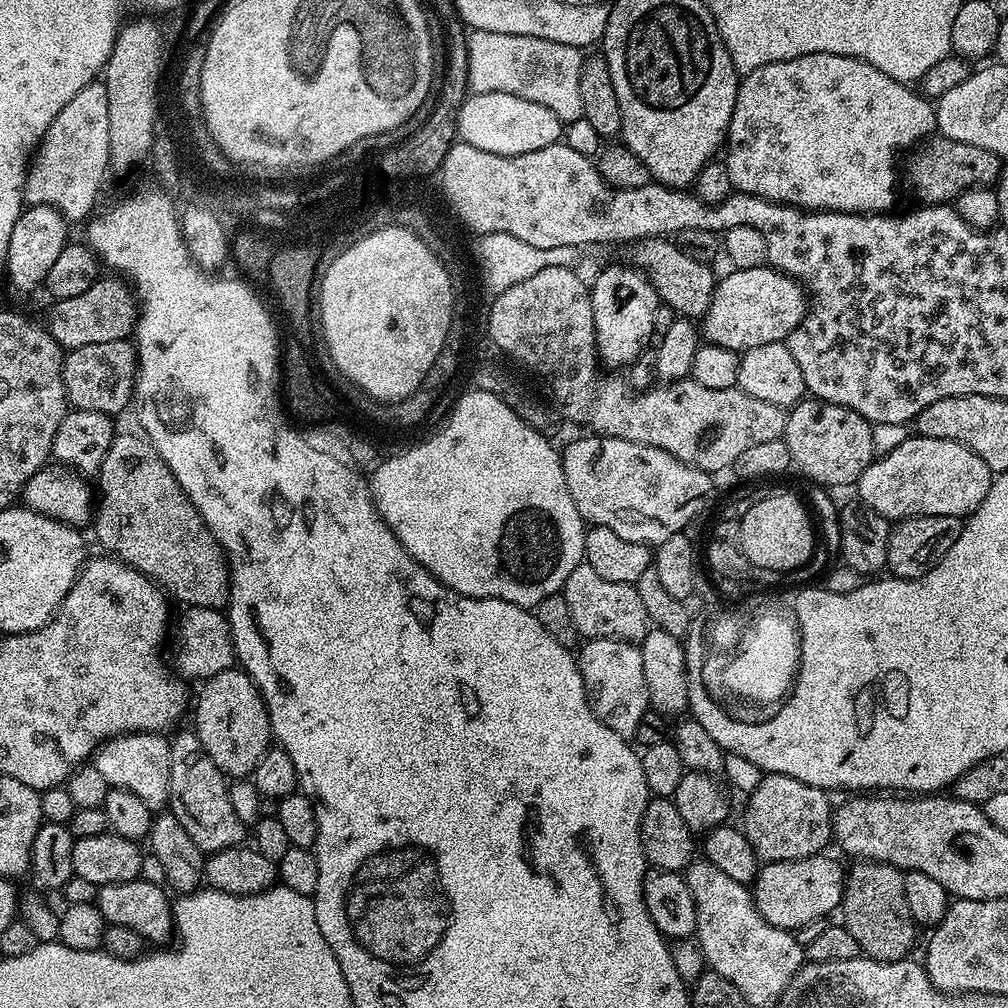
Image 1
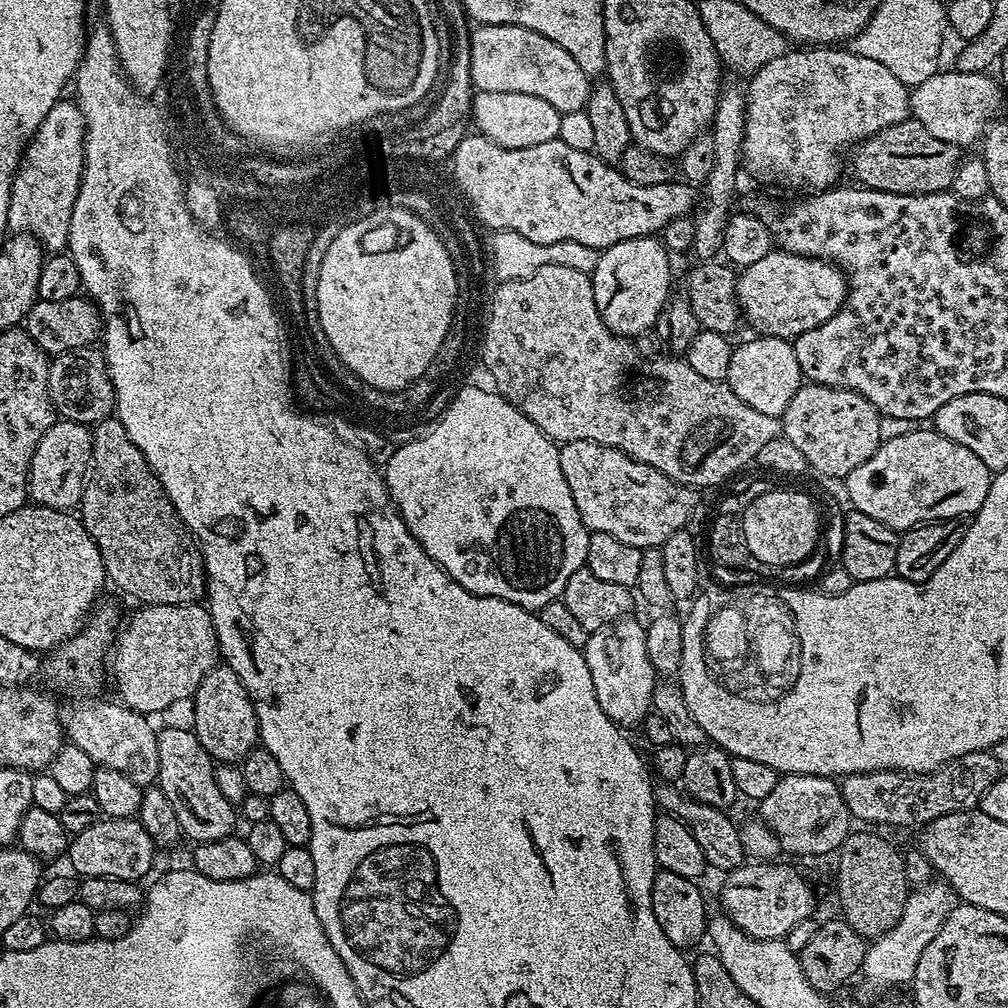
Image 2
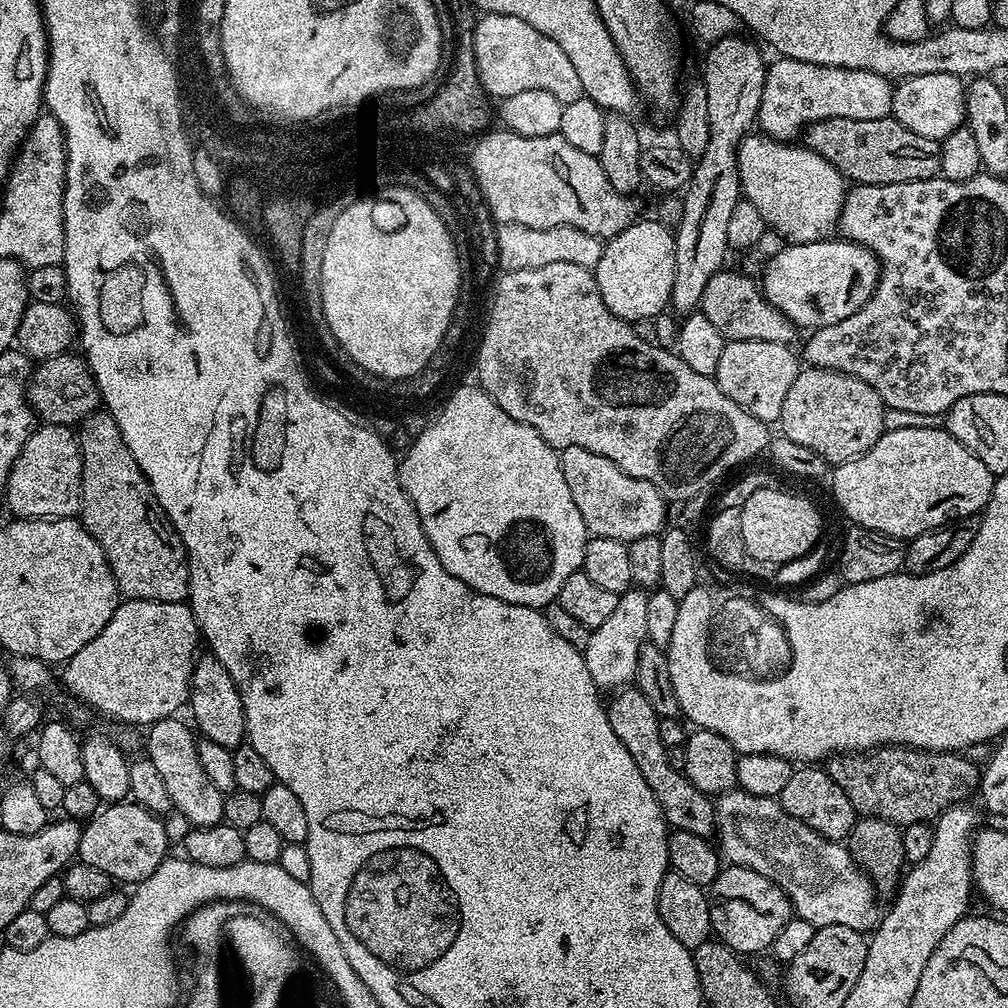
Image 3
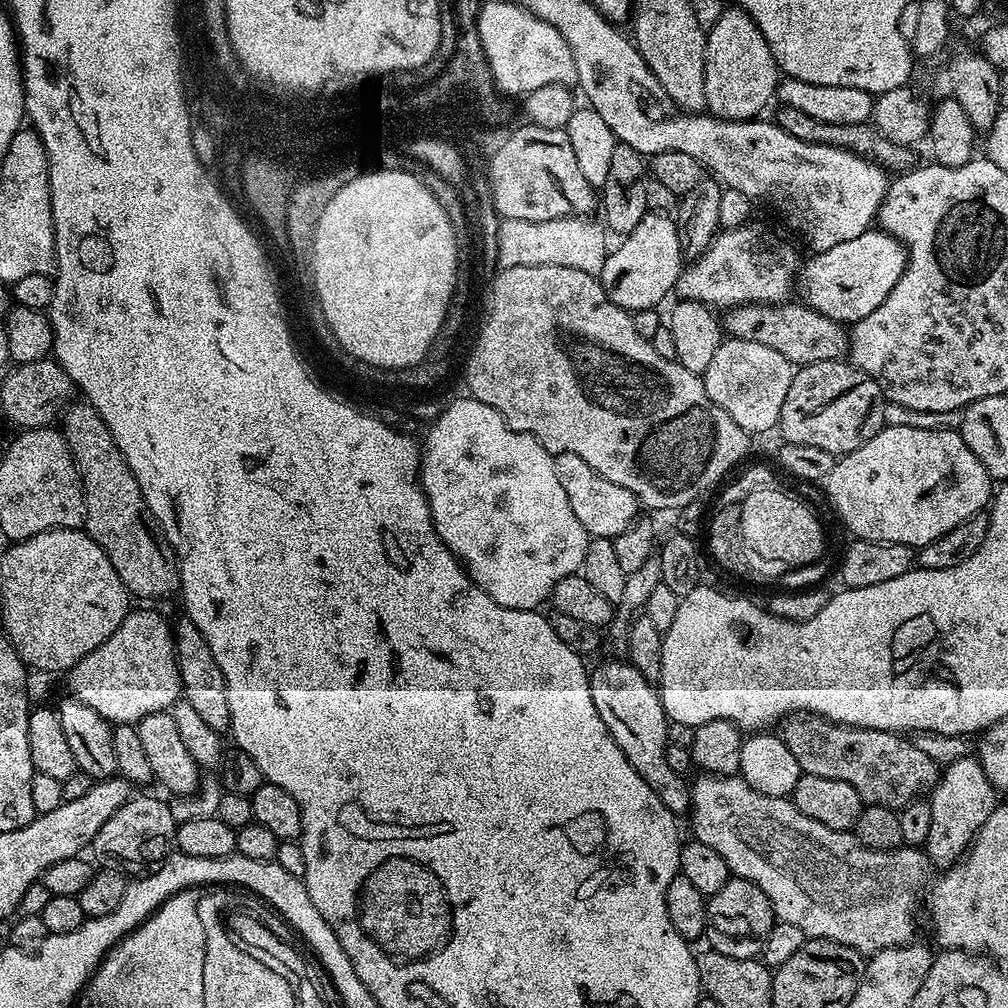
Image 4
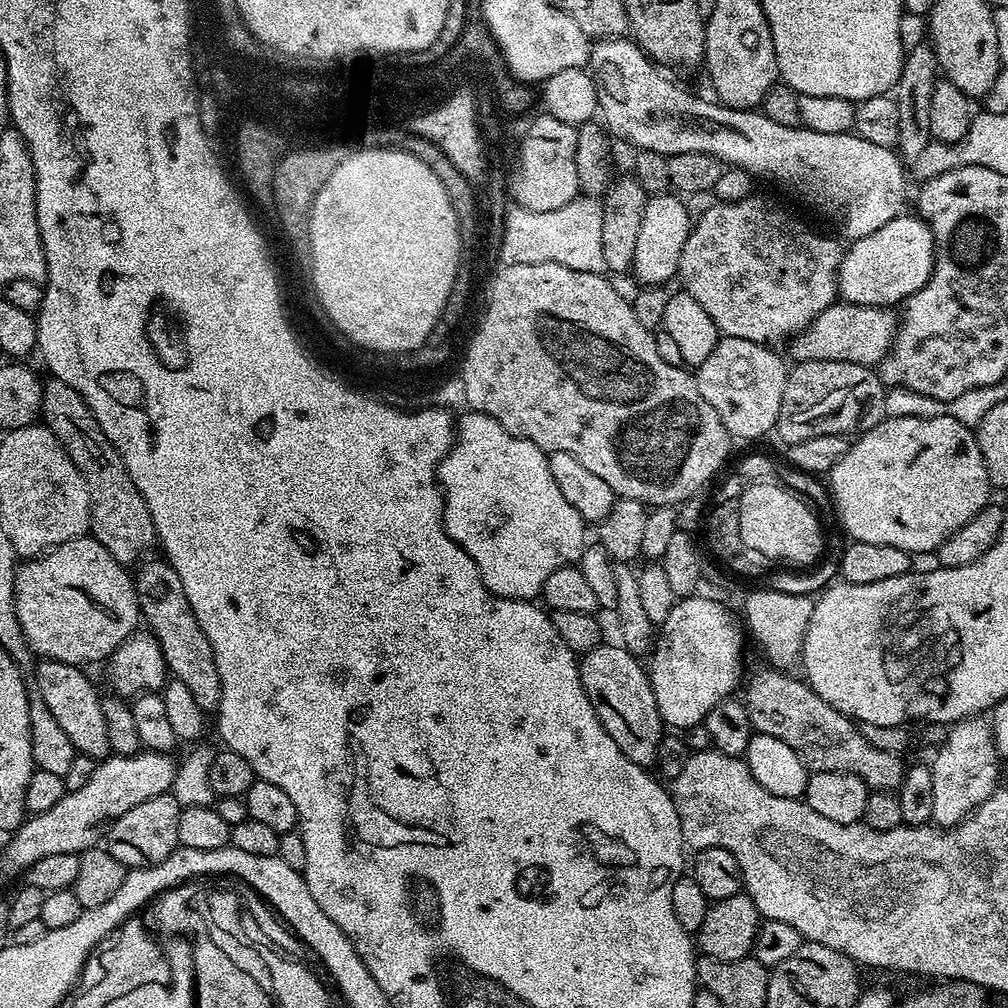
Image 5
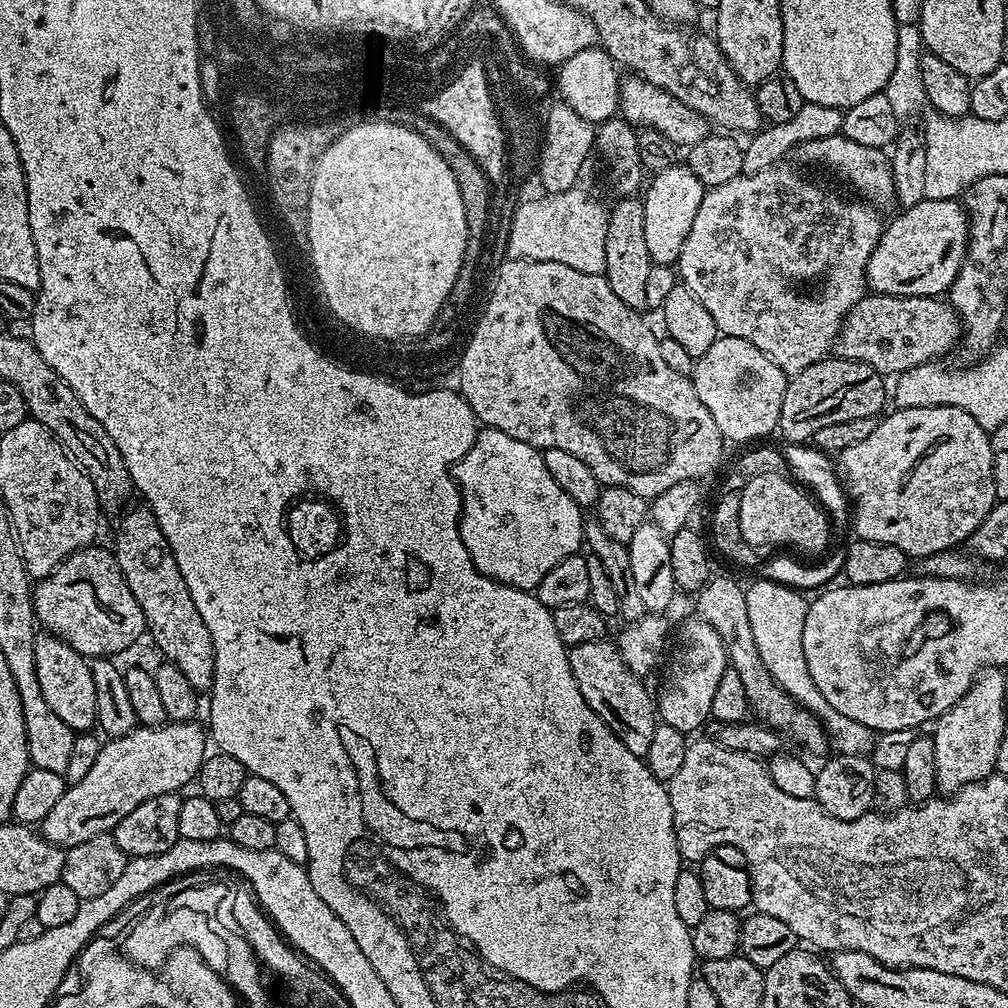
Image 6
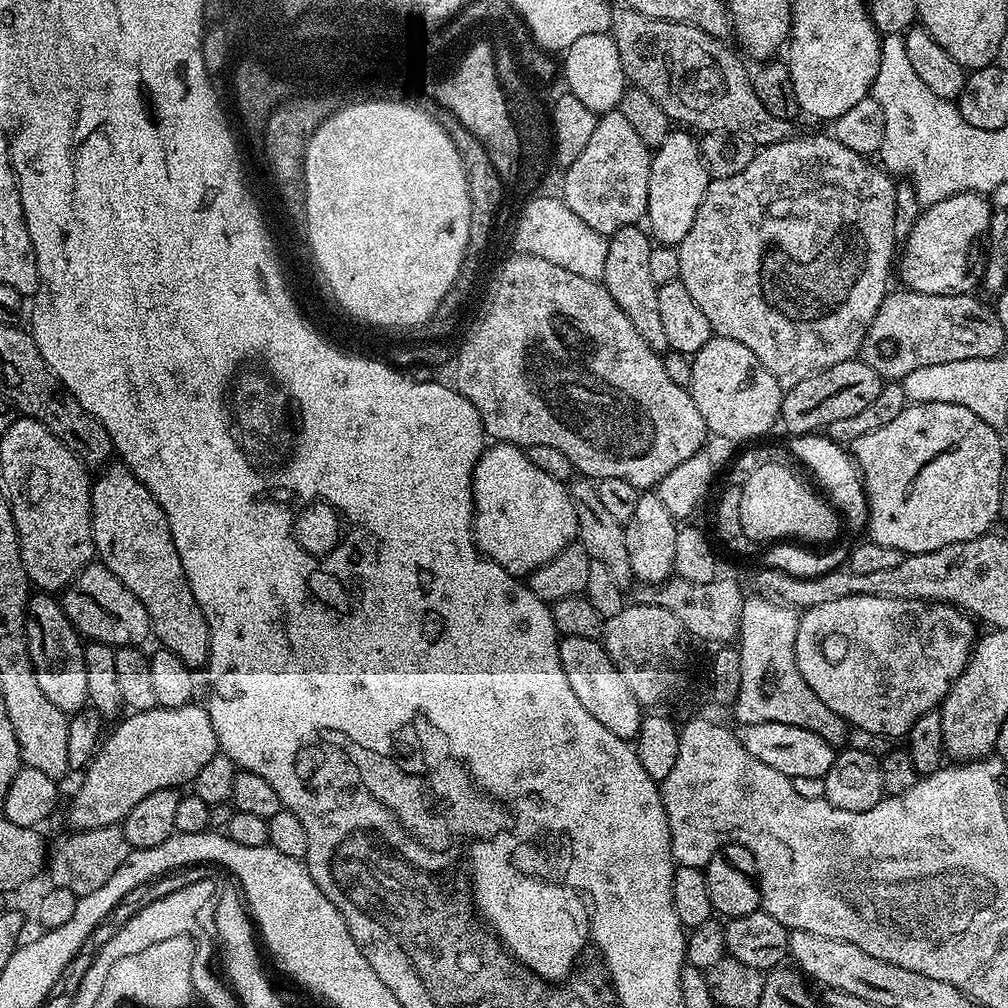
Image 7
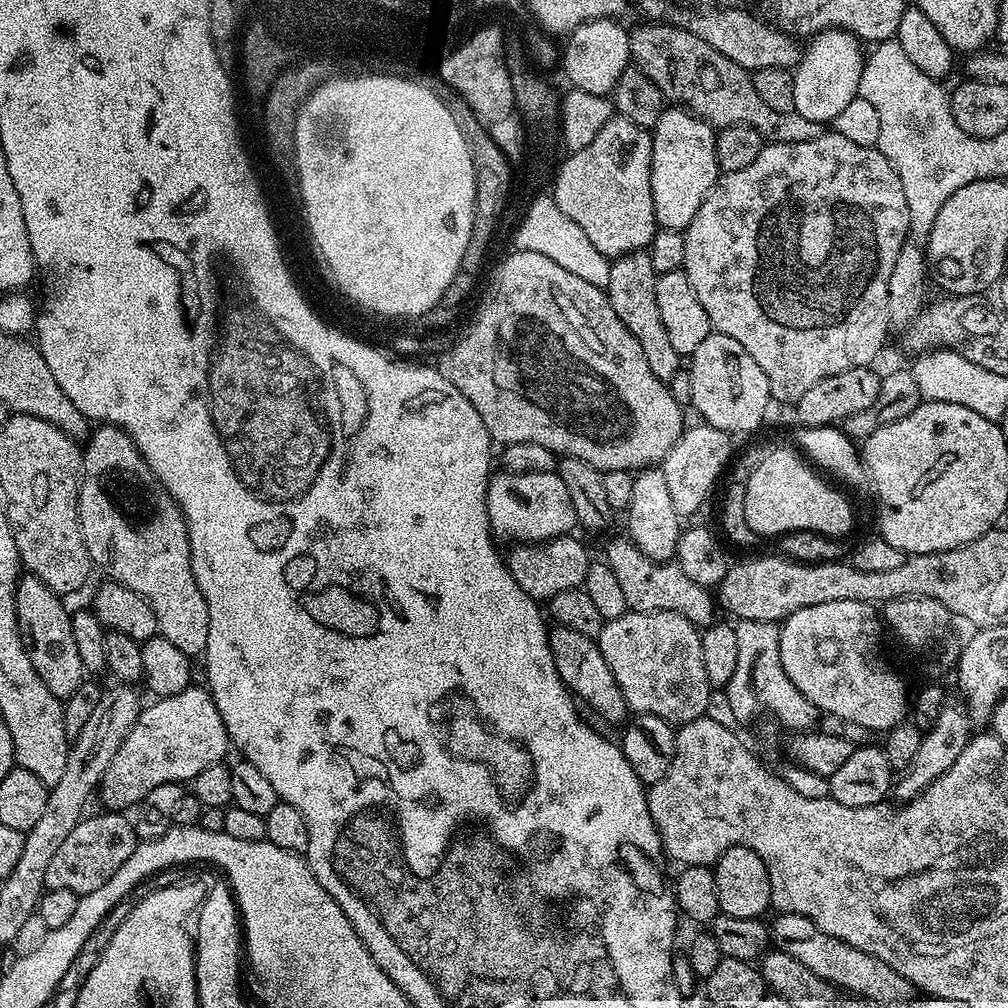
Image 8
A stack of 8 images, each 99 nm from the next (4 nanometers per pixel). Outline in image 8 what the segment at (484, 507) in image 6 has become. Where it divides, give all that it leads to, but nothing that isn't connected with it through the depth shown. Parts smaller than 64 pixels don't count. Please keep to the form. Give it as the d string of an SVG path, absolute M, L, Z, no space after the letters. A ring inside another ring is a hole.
M555 471L498 472L488 481L486 498L488 527L493 537L507 542L543 542L569 535L577 527L574 503L570 502L569 491Z

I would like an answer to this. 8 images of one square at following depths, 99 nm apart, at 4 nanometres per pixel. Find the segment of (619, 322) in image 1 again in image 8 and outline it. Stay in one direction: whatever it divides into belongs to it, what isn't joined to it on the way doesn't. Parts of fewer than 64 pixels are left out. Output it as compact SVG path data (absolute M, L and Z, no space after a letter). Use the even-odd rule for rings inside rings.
M683 106L665 107L650 132L652 138L652 193L660 228L685 229L698 214L698 206L721 175L716 161L716 132L712 125Z

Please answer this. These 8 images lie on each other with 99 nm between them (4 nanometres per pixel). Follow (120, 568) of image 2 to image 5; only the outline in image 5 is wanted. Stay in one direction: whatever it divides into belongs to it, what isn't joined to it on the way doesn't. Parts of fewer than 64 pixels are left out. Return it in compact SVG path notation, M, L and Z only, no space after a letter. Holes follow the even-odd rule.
M55 378L49 381L44 384L42 420L60 439L66 454L86 478L90 494L91 535L95 536L98 542L102 542L106 550L110 550L110 554L119 564L139 565L139 560L158 544L150 510L138 486L134 486L118 450L110 442L110 438L106 438L88 403L74 389L66 386L66 382Z

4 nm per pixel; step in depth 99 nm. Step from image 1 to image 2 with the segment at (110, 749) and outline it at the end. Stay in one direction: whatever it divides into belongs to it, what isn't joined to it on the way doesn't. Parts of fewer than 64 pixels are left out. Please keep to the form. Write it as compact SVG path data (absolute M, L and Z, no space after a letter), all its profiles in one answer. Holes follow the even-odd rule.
M76 700L73 704L63 705L62 722L67 739L86 750L99 767L126 774L126 778L139 788L155 785L160 778L157 729L152 728L148 721L151 719L145 713L135 712L112 700Z

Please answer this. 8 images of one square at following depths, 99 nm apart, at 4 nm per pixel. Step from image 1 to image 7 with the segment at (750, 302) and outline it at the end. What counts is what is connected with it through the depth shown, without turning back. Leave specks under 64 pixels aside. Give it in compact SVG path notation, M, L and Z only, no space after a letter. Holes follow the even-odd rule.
M963 192L954 194L937 204L927 205L914 222L914 230L910 230L906 243L903 245L904 257L899 257L898 272L904 279L903 287L909 292L922 294L942 294L943 296L962 296L973 291L972 287L981 283L986 259L986 237L992 205L981 193Z

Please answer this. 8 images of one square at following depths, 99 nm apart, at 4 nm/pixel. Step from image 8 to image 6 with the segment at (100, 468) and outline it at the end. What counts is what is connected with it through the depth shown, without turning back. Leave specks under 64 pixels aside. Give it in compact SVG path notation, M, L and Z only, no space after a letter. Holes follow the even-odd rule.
M129 507L119 517L121 520L116 528L114 545L116 561L126 578L126 586L130 586L130 594L134 594L134 598L138 598L138 606L142 606L147 635L152 635L157 650L164 655L161 657L167 663L178 666L198 694L207 693L214 682L216 657L210 630L206 630L206 622L202 622L202 614L198 614L198 606L194 606L194 598L190 598L190 590L186 590L178 562L174 562L174 554L152 509L139 507Z

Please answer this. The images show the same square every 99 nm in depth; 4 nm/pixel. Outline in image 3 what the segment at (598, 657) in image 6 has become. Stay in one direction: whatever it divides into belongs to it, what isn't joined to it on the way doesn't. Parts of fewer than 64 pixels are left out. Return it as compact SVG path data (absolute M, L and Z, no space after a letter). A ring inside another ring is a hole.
M632 686L617 691L613 696L616 697L612 701L609 699L606 704L610 726L614 726L614 734L618 734L618 742L622 742L622 746L630 750L630 758L634 758L634 766L638 766L638 770L642 770L642 778L646 778L646 786L654 790L654 798L658 798L658 806L669 829L693 832L705 838L711 837L716 830L715 803L702 790L698 790L698 786L694 786L694 782L690 782L690 778L686 778L681 769L670 766L668 747L662 742L660 733L661 717L656 715L654 706L650 706L648 699Z

